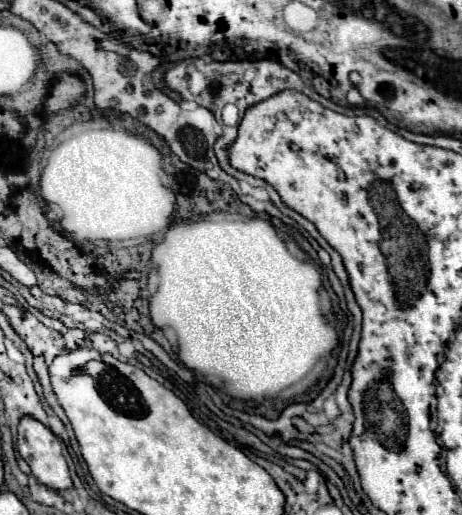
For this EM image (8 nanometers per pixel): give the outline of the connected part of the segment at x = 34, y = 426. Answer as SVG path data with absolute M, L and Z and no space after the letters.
M24 415L18 425L18 453L30 465L32 475L52 489L72 489L70 473L58 437L50 427Z

